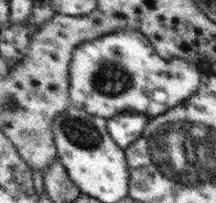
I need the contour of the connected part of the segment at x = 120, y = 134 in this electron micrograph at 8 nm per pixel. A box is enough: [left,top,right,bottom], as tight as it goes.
[107,113,149,150]

